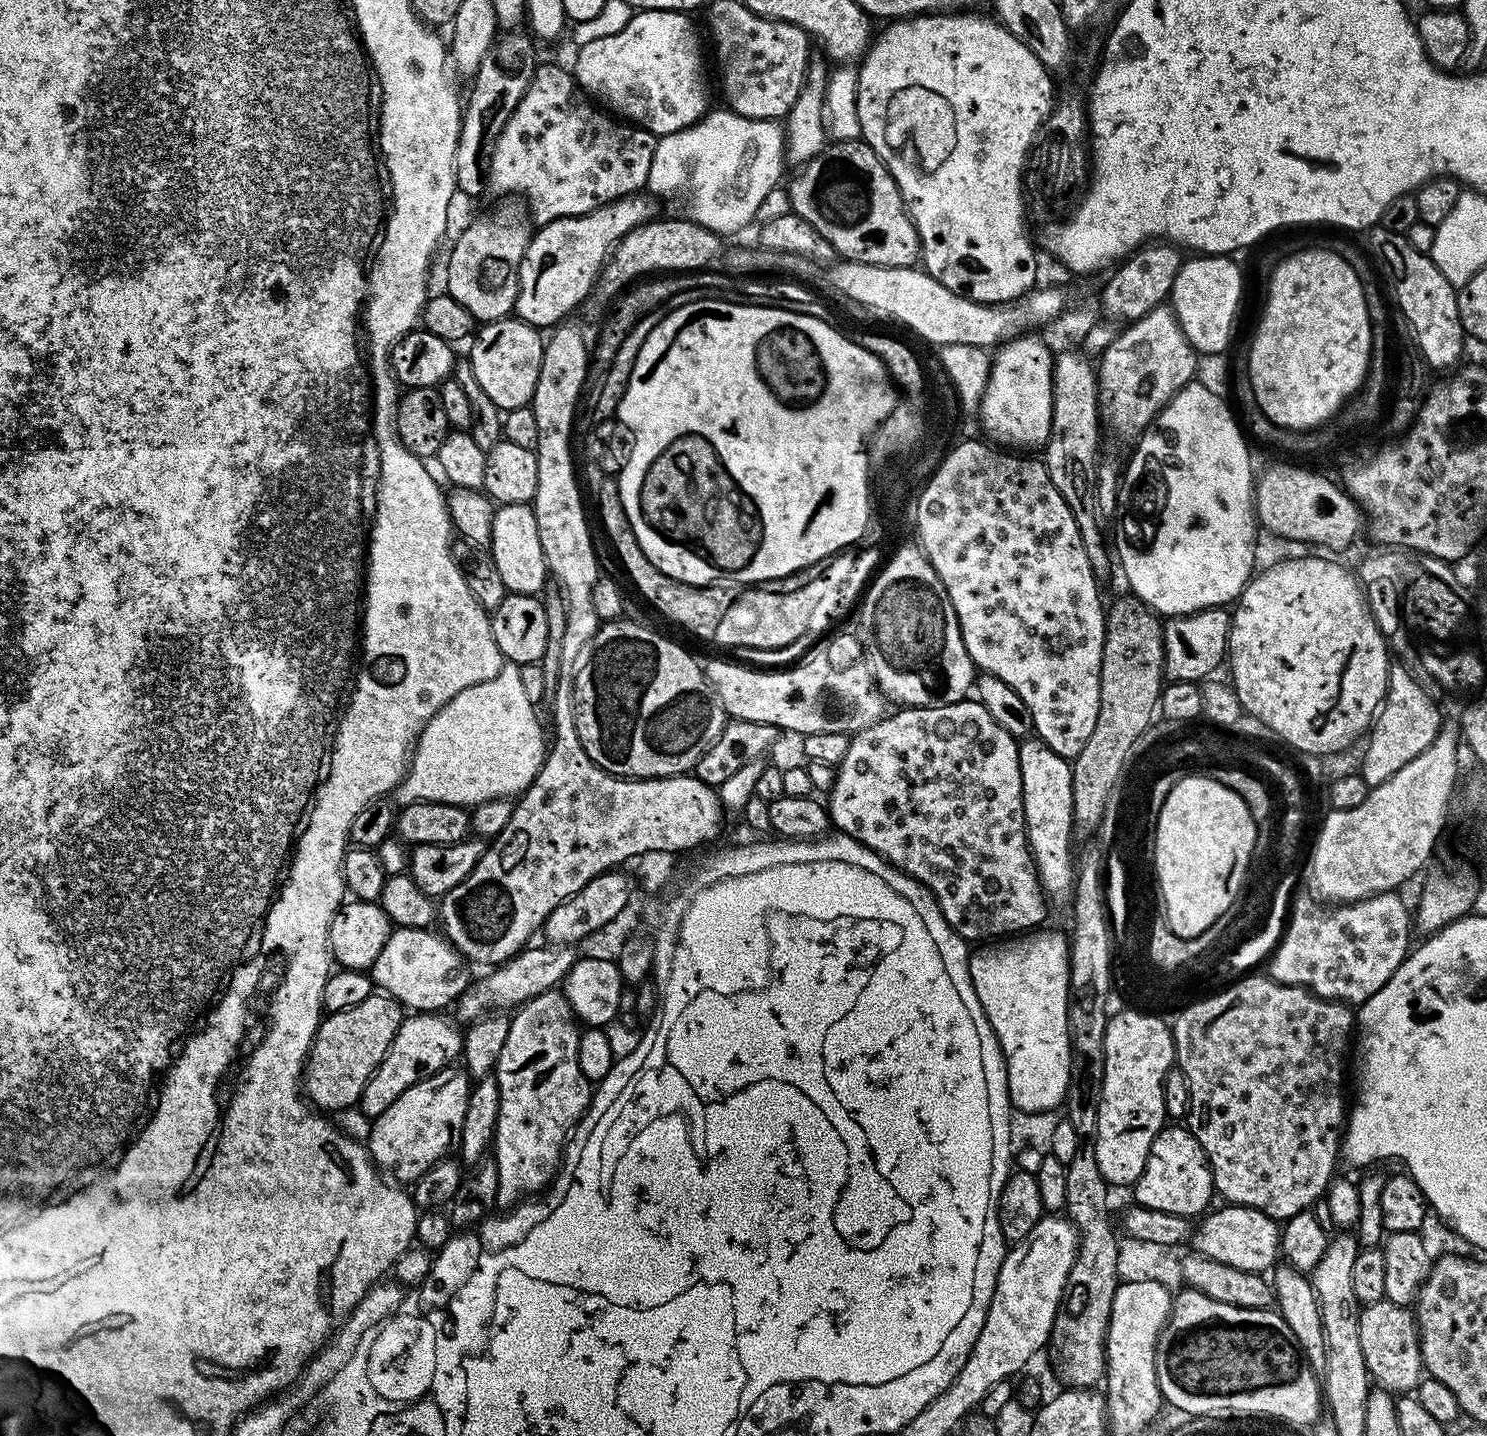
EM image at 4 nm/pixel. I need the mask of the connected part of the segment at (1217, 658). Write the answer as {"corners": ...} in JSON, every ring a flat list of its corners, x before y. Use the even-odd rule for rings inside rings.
{"corners":[[1227,607,1207,608,1190,616,1173,616,1165,619,1164,674,1169,681,1191,680,1203,682,1213,675,1220,663,1225,663,1228,654,1228,635,1232,618]]}

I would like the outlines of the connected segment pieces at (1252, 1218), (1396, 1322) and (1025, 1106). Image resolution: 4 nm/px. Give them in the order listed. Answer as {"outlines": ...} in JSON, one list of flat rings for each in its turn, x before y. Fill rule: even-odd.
{"outlines":[[[1237,1206,1223,1207,1218,1209,1217,1212,1209,1211,1199,1221,1201,1224,1197,1223,1195,1225,1190,1237,1190,1244,1196,1247,1193,1249,1199,1255,1209,1256,1209,1258,1218,1262,1226,1262,1226,1266,1234,1266,1238,1270,1261,1274,1267,1273,1267,1268,1270,1267,1269,1269,1271,1269,1281,1255,1281,1225,1264,1212,1259,1212,1253,1208]],[[1383,1299,1377,1304,1367,1305,1360,1314,1360,1341,1362,1354,1366,1354,1368,1374,1381,1389,1393,1394,1411,1393,1425,1375,1424,1359,1420,1353,1420,1330,1416,1327,1415,1315,1408,1314,1403,1320,1400,1317,1403,1312,1406,1312,1405,1305,1391,1304]],[[1032,930,1027,934,1016,934,1011,938,1001,939,999,942,984,942,980,948,971,953,968,958,968,969,974,990,978,994,978,1002,982,1002,982,1010,998,1038,1000,1048,1004,1052,1004,1065,1008,1075,1008,1097,1012,1099,1012,1107,1019,1112,1051,1112,1059,1109,1065,1103,1065,1096,1069,1086,1074,1081,1074,1059,1072,1036,1068,1029,1068,1007,1070,1003,1070,975,1068,976,1068,942,1069,937,1060,932,1044,932]]]}

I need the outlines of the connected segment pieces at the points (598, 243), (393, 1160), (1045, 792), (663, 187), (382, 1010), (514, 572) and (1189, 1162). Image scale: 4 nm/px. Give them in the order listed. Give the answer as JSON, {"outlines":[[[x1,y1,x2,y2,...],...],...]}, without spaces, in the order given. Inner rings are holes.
{"outlines":[[[640,194,625,196,622,200,614,200,610,204,600,205,589,216,571,216,537,227,531,233,520,263,518,294,514,309,515,319,525,320,537,330,545,330,544,328,551,329,553,326,559,325,563,321,560,319,567,312,574,311,587,298,588,291,591,288,593,291,597,287,600,270,604,267,604,262,608,259,612,249,628,232,649,219,648,204,642,197,644,196]],[[456,1066,443,1068,430,1078,410,1086,410,1090,406,1090,386,1111,375,1117,373,1124,376,1125,366,1144,373,1161,381,1169,389,1168,397,1176,397,1181,417,1181,435,1164,445,1159,451,1153,448,1152,451,1148,453,1151,454,1146,459,1145,462,1118,466,1118,469,1087,467,1071]],[[1024,738,1019,741,1020,745,1020,769,1022,770,1022,794,1024,795,1024,821,1028,827,1028,845,1032,847,1032,859,1036,861,1036,872,1040,875,1040,885,1049,897,1073,895,1074,885,1074,849,1072,850,1072,836,1074,837,1074,825,1072,823,1072,765,1063,760,1050,746,1046,746,1039,738]],[[721,108,722,110,711,109,705,113,703,119,697,123,691,124,690,127,683,128,680,131,675,131,674,134,664,135,659,137,656,141,654,150,654,157,651,158,650,172,647,175,647,182,645,189,660,198,676,198,678,196,686,200,685,217,702,227,710,229,719,236,726,236,726,234,734,234,746,227,757,214,761,208,764,200,769,196,774,186,777,184,781,174,782,166,784,167,784,133,783,127,773,120,748,119,745,116,738,115,728,108]],[[373,994,366,1002,350,1006,350,1010,325,1015,312,1038,312,1048,306,1053,302,1088,307,1099,317,1109,329,1113,355,1105,364,1095,364,1087,375,1074,386,1050,390,1050,390,1042,394,1042,394,1034,398,1034,405,1015,400,1003,387,994]],[[527,504,501,505,492,514,492,547,490,555,502,582,509,593,517,592,527,596,543,593,546,588,544,579,549,579,548,564,544,560,542,542,538,538,538,522,535,509]],[[1187,1127,1161,1128,1150,1146,1146,1166,1135,1182,1135,1203,1150,1210,1162,1210,1166,1214,1196,1218,1209,1207,1207,1204,1211,1202,1212,1196,1214,1197,1212,1168,1208,1164,1200,1141,1192,1137]]]}

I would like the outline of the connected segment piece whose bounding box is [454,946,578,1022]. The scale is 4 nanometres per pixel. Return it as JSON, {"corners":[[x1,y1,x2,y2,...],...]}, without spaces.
{"corners":[[572,946,532,947,525,947,511,960,505,960,503,964,493,967,489,976,484,976,481,980,473,979,469,983,454,1005,454,1011,464,1022,479,1020,481,1016,497,1010,515,1010,538,994,553,991,578,959,577,949]]}

